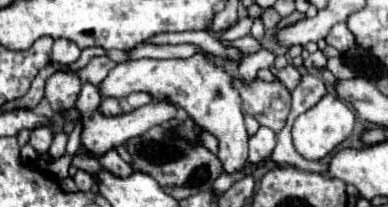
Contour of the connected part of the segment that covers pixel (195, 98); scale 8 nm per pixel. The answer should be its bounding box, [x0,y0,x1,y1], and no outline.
[98,54,248,174]

